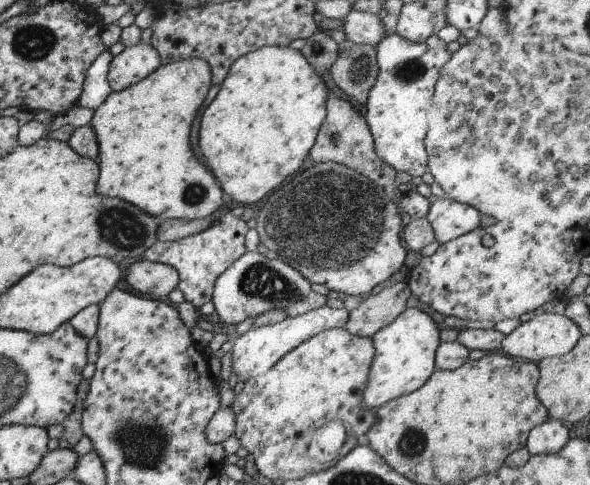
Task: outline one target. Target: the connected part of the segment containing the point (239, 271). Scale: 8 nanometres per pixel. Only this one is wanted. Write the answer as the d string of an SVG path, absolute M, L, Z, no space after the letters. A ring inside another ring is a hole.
M245 251L217 277L211 301L221 324L236 325L248 317L254 318L268 311L279 314L283 311L285 318L297 317L320 308L326 302L325 296L312 291L310 283L278 257L269 260L257 251Z

